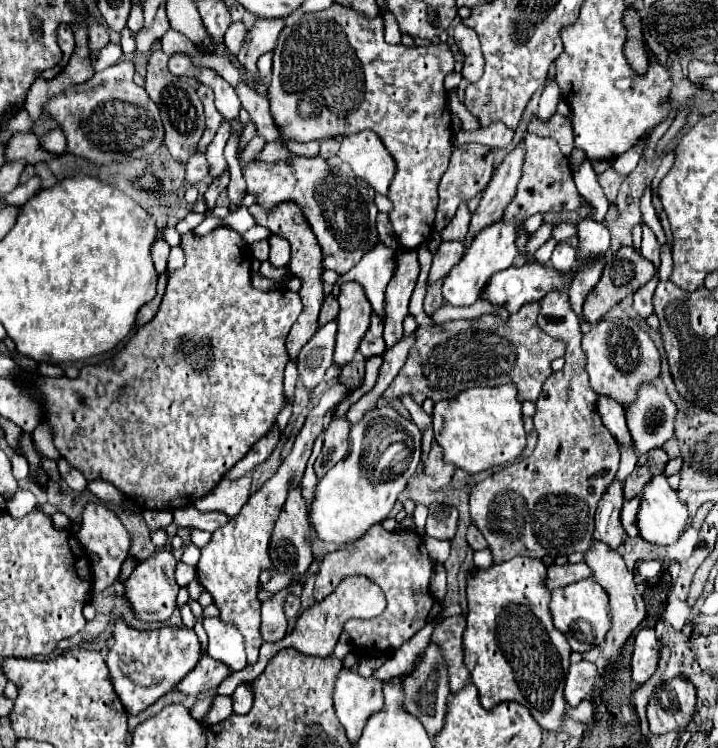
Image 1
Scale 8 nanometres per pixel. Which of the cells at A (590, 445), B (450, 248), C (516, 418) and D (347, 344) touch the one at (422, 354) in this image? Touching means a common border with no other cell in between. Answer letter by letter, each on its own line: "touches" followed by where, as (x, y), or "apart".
A: touches (548, 333)
B: touches (429, 269)
C: touches (484, 386)
D: apart

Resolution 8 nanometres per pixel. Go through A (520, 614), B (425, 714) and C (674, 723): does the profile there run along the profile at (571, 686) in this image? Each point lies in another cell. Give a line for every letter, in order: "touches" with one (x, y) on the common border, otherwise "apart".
A: touches (563, 687)
B: apart
C: apart

